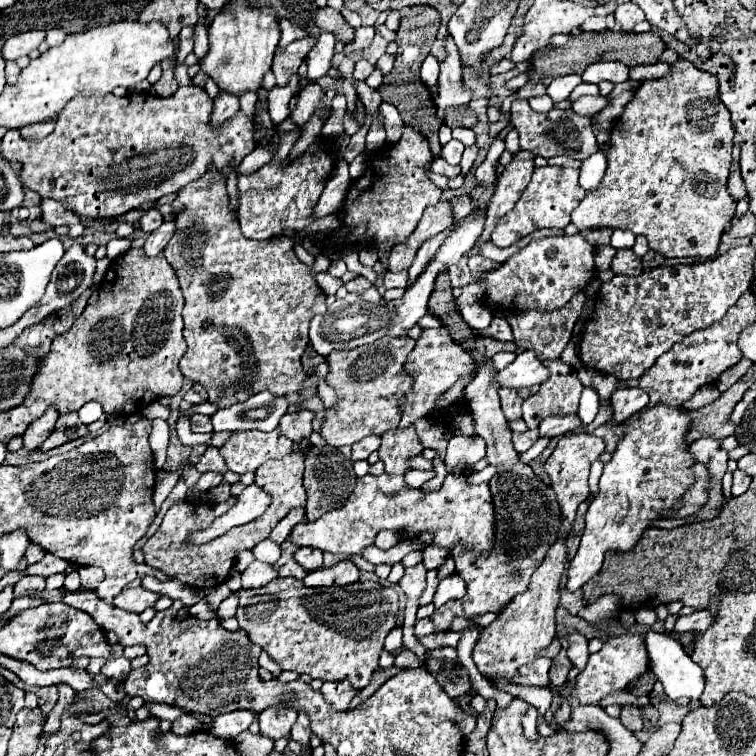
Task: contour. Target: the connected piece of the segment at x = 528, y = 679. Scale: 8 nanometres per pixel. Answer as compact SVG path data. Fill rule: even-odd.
M536 658L532 664L520 666L516 684L518 686L542 686L542 688L552 690L552 684L548 678L550 666L552 666L552 660L544 660L544 658Z

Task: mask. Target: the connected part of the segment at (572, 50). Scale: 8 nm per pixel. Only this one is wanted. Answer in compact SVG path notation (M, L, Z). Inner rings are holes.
M580 32L580 34L570 34L570 40L568 40L566 46L544 48L544 50L534 54L530 80L532 82L542 82L544 86L548 86L558 76L580 74L590 64L604 62L604 60L618 60L626 66L648 66L648 64L656 64L664 50L666 50L666 44L656 34L624 34L624 32L604 32L604 34Z

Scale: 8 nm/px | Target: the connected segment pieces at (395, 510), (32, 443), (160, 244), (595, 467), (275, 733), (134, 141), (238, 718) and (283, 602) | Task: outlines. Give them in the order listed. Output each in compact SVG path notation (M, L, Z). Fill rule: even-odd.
M380 474L380 476L362 476L356 482L354 492L348 502L320 516L316 522L300 522L290 532L288 540L296 546L310 546L322 552L332 554L362 554L368 546L374 544L374 538L380 530L394 530L398 534L404 532L434 532L434 544L454 548L454 544L464 544L464 548L472 552L484 552L492 548L492 532L494 532L494 514L492 514L492 496L488 484L470 486L468 476L464 474L448 474L444 486L438 492L422 496L420 490L406 488L404 476Z
M50 406L38 420L34 420L34 422L26 428L26 432L22 434L22 440L24 440L24 448L26 448L28 452L30 452L30 450L36 450L36 448L50 436L50 432L52 432L58 416L60 416L60 412Z
M164 222L158 230L154 230L154 232L148 236L148 240L146 240L146 244L144 244L144 252L146 252L148 256L158 256L158 254L166 248L166 244L168 244L168 240L174 236L174 232L176 232L174 222Z
M597 460L594 463L592 463L590 468L588 483L590 492L594 496L598 493L599 490L599 480L603 472L603 467L604 464L601 461Z
M278 706L278 708L268 708L260 714L260 734L278 740L284 736L290 736L290 728L296 722L296 710Z
M182 86L174 96L158 98L152 94L132 94L116 98L114 94L76 96L56 120L54 132L44 140L24 140L18 130L8 130L2 138L2 156L14 164L22 164L22 184L42 198L54 198L76 216L90 218L116 218L128 210L138 208L148 200L158 200L168 192L178 192L186 184L204 176L208 166L216 166L220 176L226 180L230 174L230 162L242 162L246 154L256 148L254 142L254 120L244 112L232 116L220 130L210 126L214 102L212 98L196 88Z
M236 710L236 712L228 712L228 714L220 714L212 720L210 724L210 734L218 736L218 738L226 738L232 740L236 738L242 730L246 730L254 720L254 714L248 710Z
M288 576L276 578L272 584L266 584L260 590L238 590L236 594L240 598L236 612L240 628L246 630L250 640L262 646L262 650L268 652L268 656L278 662L282 670L296 670L322 680L350 680L358 690L370 682L374 670L378 668L378 656L384 648L384 638L398 620L396 590L376 582L358 582L346 588L310 590L302 588L296 578Z

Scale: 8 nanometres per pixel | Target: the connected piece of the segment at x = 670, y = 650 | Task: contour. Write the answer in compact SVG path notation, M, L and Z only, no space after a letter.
M648 632L646 650L650 656L650 670L662 682L664 694L670 700L686 696L698 700L704 690L704 674L684 652L682 644L670 634Z

